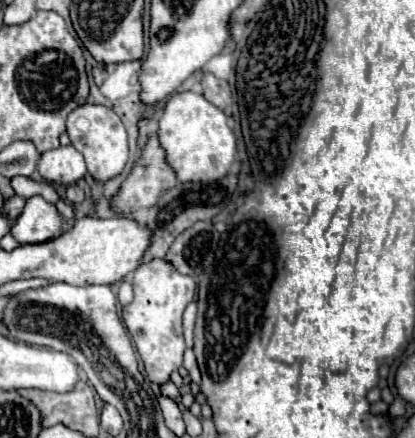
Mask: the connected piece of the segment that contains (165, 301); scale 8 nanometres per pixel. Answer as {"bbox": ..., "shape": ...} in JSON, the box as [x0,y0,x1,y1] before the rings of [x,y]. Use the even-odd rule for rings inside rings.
{"bbox":[122,259,196,385],"shape":[[[154,259],[136,269],[132,285],[134,299],[122,307],[122,319],[144,361],[148,379],[164,385],[170,381],[170,375],[182,367],[182,355],[186,351],[182,337],[182,315],[196,295],[196,283],[190,275],[178,273],[166,259]]]}

